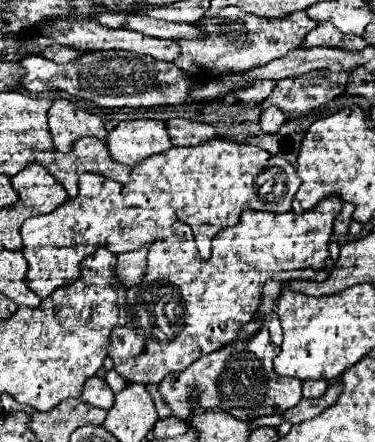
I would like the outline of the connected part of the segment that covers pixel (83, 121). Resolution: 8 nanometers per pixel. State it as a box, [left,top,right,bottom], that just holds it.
[49,99,107,153]

